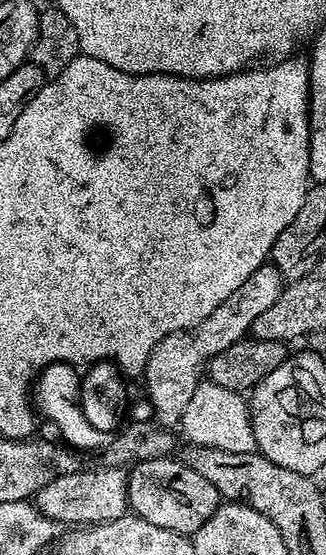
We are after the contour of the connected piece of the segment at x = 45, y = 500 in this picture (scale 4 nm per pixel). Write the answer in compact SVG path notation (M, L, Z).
M84 467L73 474L65 474L55 478L39 491L37 507L43 515L55 521L60 526L94 526L108 524L117 518L128 515L127 481L129 472L127 468L96 468Z

